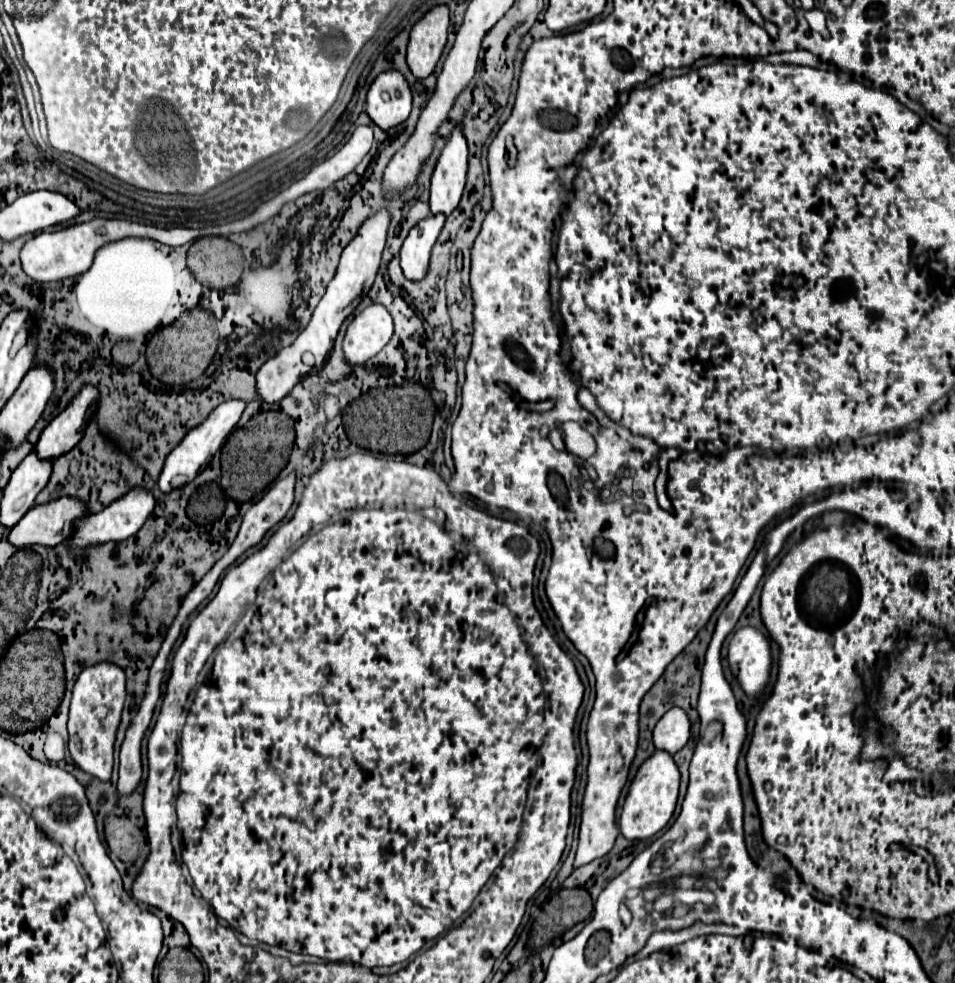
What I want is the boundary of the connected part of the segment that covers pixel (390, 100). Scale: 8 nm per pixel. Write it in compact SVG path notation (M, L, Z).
M382 71L368 89L366 113L382 127L390 129L408 119L412 109L412 89L406 77L396 71Z

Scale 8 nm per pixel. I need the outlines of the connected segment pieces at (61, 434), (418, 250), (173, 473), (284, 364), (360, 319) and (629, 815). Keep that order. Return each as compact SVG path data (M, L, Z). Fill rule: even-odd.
M86 383L74 397L68 407L54 417L40 435L36 445L36 453L42 459L56 459L68 453L82 439L84 413L88 405L98 397L98 387Z
M430 215L420 223L416 223L416 227L412 227L412 231L408 233L400 251L400 265L408 279L418 281L424 277L428 269L432 245L436 243L442 231L444 219L446 219L444 215Z
M230 399L230 401L224 401L220 403L208 417L204 423L196 425L194 429L190 429L186 433L186 437L180 441L180 445L166 457L166 463L164 463L164 469L160 473L160 479L158 479L158 485L162 491L172 491L176 487L184 487L186 483L190 483L200 471L204 471L210 463L210 459L214 457L214 453L220 449L222 441L228 437L228 433L234 429L234 425L240 421L242 413L246 409L246 401L242 399Z
M382 207L380 211L372 213L360 225L360 231L356 233L356 237L342 251L336 277L330 281L322 301L314 309L308 327L298 335L298 339L292 345L280 349L272 359L268 359L260 367L260 371L256 375L256 387L258 387L258 395L260 395L262 401L266 401L266 403L280 401L308 373L314 373L314 371L322 369L322 365L330 357L330 351L334 347L334 339L338 335L338 329L340 329L342 321L368 295L368 291L370 291L370 287L372 287L372 283L376 279L376 273L378 273L378 267L380 267L380 259L382 259L382 251L384 251L384 245L386 245L388 223L390 223L390 209Z
M370 303L362 313L354 315L344 337L346 359L354 365L366 363L392 337L392 315L380 303Z
M654 751L636 771L634 781L630 783L628 795L622 805L620 813L620 831L626 839L648 839L664 829L674 813L676 799L678 799L678 785L680 785L680 771L666 751Z

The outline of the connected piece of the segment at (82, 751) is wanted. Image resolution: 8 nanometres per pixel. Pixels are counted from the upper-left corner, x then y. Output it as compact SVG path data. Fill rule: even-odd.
M102 661L86 667L72 689L70 717L68 717L68 749L72 761L88 775L110 781L114 767L114 741L120 725L120 715L126 701L126 673L122 667Z

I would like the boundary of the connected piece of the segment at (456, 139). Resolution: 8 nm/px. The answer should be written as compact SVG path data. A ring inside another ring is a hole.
M458 123L450 137L446 139L444 149L438 155L432 179L430 179L430 209L432 213L452 213L460 203L464 183L466 183L466 161L468 145Z

